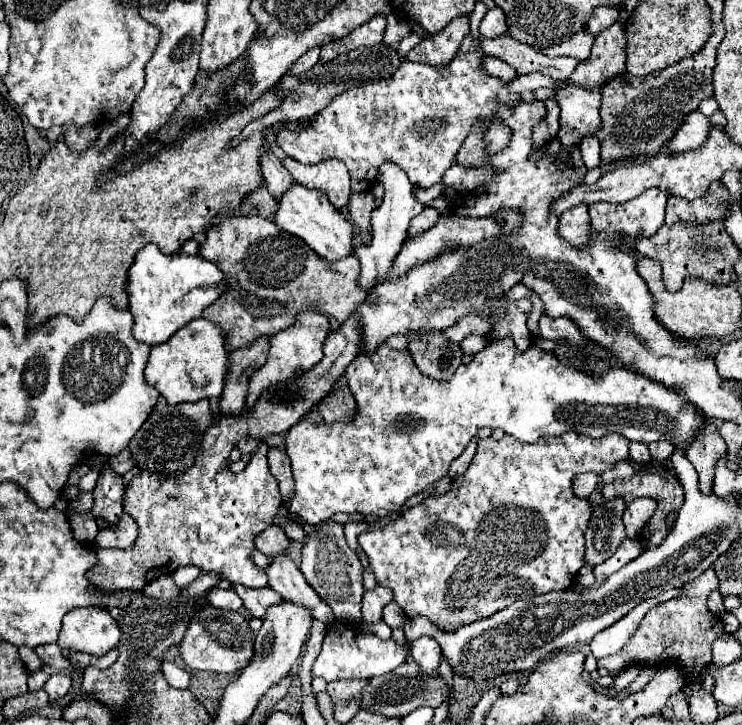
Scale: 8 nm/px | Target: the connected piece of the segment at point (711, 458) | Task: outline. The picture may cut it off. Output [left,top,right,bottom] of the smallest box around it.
[686,418,726,494]

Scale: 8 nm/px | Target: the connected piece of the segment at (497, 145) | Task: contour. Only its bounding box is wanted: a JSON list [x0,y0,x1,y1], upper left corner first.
[486,124,510,154]

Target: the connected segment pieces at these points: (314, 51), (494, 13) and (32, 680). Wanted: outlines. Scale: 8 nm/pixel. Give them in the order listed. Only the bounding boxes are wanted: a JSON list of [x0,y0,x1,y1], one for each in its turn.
[[288,47,320,76],[480,8,508,38],[28,670,48,692]]

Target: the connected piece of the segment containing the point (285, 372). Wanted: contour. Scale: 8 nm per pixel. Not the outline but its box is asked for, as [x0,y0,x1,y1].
[248,310,330,402]

